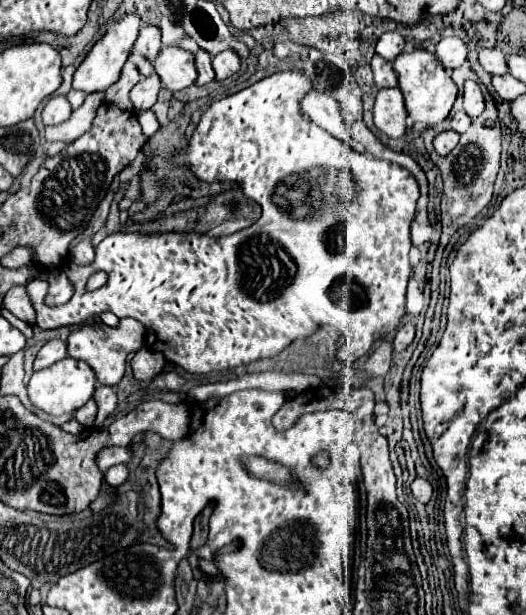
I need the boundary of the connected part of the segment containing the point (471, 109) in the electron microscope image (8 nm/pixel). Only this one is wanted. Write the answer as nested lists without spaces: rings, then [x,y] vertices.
[[[467,80],[467,82],[465,82],[465,90],[463,90],[463,108],[465,108],[467,116],[471,116],[471,118],[479,116],[481,110],[485,108],[483,92],[481,92],[479,84],[473,82],[473,80]]]

